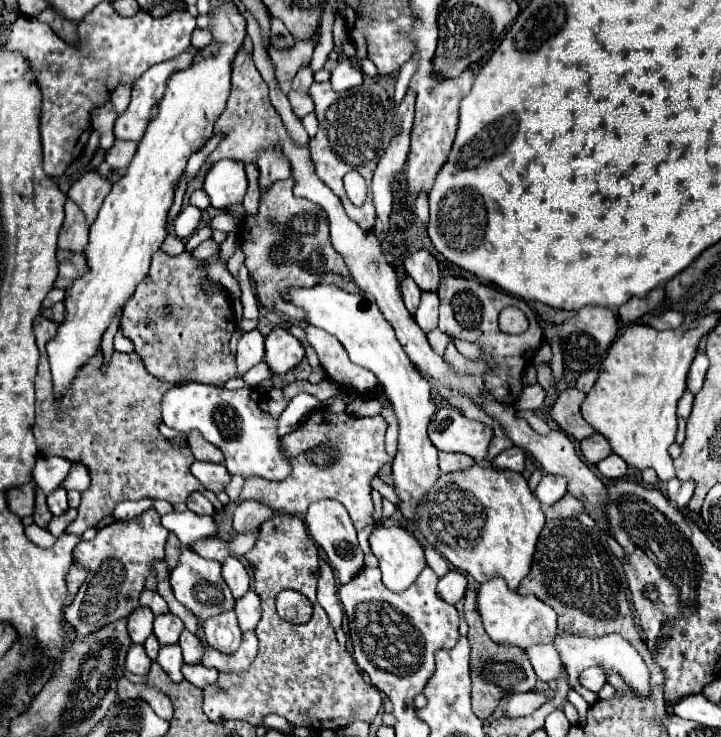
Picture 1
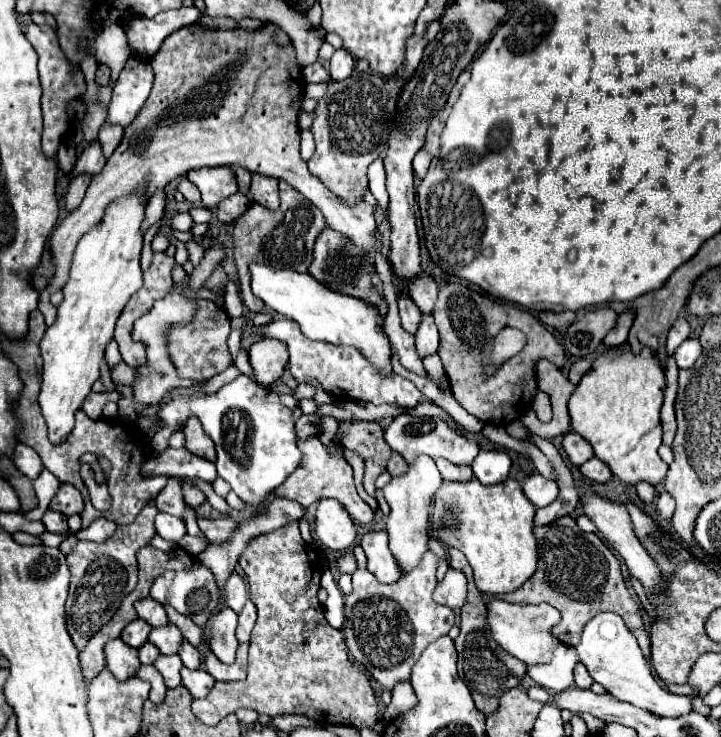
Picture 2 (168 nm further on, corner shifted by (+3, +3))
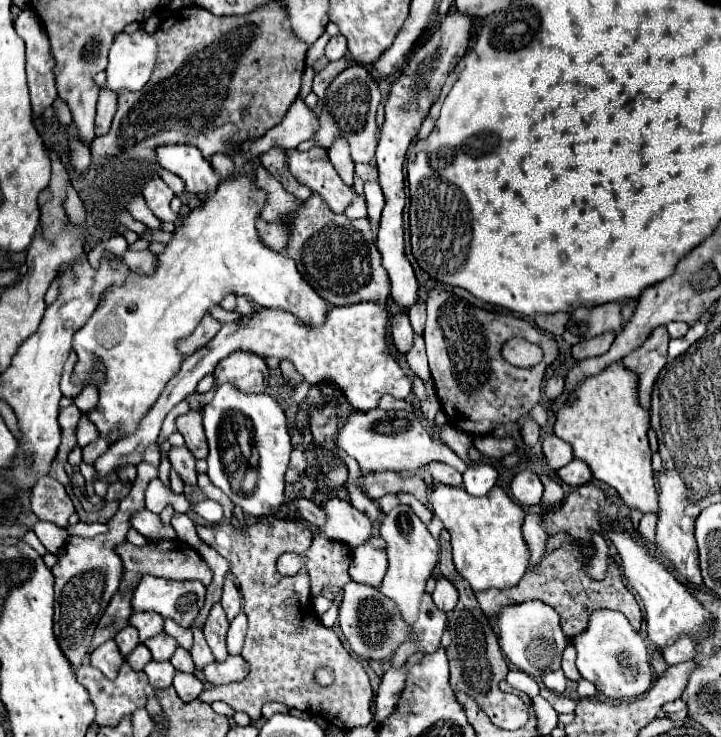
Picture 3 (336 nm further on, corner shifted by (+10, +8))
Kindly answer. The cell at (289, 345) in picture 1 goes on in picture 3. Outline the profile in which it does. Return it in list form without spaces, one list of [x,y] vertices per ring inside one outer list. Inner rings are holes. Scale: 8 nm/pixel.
[[[232,353],[214,369],[216,387],[230,383],[244,393],[264,393],[268,385],[268,367],[262,357],[252,353]]]

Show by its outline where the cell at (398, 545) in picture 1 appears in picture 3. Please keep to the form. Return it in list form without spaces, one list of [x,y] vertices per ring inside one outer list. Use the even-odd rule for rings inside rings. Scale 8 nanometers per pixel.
[[[372,537],[364,545],[356,547],[352,551],[352,563],[350,563],[350,577],[356,583],[366,583],[372,587],[378,587],[384,579],[388,561],[386,561],[386,545],[382,537]]]

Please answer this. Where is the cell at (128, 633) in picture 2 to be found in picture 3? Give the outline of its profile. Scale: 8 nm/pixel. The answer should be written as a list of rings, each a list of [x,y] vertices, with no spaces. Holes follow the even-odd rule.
[[[126,625],[120,633],[116,633],[114,641],[118,643],[118,649],[124,657],[128,657],[128,653],[132,653],[132,649],[138,645],[138,633],[132,625]]]

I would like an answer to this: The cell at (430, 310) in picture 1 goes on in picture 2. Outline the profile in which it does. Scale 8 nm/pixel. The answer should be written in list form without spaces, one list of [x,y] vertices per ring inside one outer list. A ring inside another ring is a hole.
[[[427,314],[427,316],[423,316],[423,320],[415,332],[415,346],[417,346],[419,356],[433,354],[437,350],[437,344],[439,344],[439,332],[433,322],[433,316]]]

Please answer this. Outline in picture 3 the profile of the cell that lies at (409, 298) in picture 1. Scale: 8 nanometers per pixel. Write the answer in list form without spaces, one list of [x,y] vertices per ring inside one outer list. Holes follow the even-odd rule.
[[[396,313],[390,321],[390,337],[392,337],[392,343],[396,347],[396,351],[400,355],[406,355],[408,349],[412,347],[412,341],[414,341],[414,331],[410,327],[410,321],[406,317],[406,313]]]

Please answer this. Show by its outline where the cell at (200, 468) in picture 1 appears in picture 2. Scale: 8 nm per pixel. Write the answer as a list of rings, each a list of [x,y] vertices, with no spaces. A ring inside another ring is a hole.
[[[167,448],[159,456],[149,458],[143,464],[143,474],[153,476],[153,474],[165,474],[165,476],[175,476],[175,478],[201,478],[209,484],[215,482],[215,464],[211,464],[205,458],[199,458],[191,454],[185,448],[173,450]]]

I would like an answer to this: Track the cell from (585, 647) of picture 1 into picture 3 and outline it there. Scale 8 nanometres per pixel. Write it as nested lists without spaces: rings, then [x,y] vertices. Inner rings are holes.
[[[594,611],[586,631],[576,635],[572,643],[578,649],[576,667],[580,675],[596,685],[596,693],[610,701],[626,701],[644,695],[650,689],[652,669],[648,645],[638,631],[632,629],[628,619],[616,611]]]

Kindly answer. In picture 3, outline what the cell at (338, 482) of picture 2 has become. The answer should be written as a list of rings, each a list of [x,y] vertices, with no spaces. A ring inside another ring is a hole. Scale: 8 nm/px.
[[[336,463],[336,467],[332,467],[330,469],[330,473],[326,475],[326,485],[328,487],[342,487],[344,483],[346,483],[346,479],[348,479],[348,469],[346,469],[346,465],[338,465]]]

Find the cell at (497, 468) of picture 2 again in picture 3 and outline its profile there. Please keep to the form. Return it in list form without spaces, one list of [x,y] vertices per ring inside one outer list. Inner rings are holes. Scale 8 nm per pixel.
[[[486,461],[468,467],[468,471],[464,473],[464,489],[472,497],[486,495],[494,487],[494,483],[496,483],[496,469]]]

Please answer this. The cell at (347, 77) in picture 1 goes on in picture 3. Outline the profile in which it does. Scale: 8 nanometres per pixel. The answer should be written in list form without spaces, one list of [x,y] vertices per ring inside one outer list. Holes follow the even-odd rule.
[[[344,35],[332,37],[326,45],[326,57],[330,61],[338,61],[340,57],[344,57],[344,53],[346,53],[346,37]]]

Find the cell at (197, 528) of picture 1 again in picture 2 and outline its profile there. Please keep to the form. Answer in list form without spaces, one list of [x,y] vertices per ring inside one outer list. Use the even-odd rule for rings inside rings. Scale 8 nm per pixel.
[[[159,512],[155,518],[155,528],[157,528],[159,536],[163,536],[165,540],[175,542],[175,544],[185,536],[185,522],[177,516],[171,516],[171,514]]]

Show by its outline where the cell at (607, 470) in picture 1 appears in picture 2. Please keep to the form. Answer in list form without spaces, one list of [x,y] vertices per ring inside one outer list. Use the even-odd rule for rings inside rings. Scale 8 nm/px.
[[[591,458],[589,462],[581,464],[581,474],[585,474],[585,478],[595,480],[595,482],[607,482],[613,474],[609,470],[609,466],[605,462],[599,462],[599,458]]]

